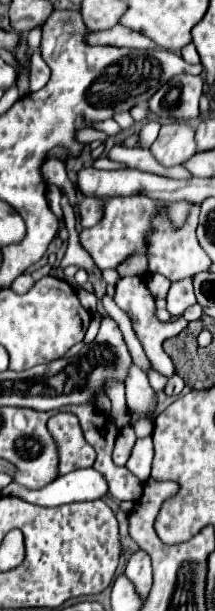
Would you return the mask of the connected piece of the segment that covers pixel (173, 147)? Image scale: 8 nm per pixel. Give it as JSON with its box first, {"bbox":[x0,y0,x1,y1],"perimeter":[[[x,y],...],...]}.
{"bbox":[151,124,195,166],"perimeter":[[[163,124],[151,152],[161,166],[183,164],[191,154],[195,154],[193,136],[195,132],[189,124]]]}

